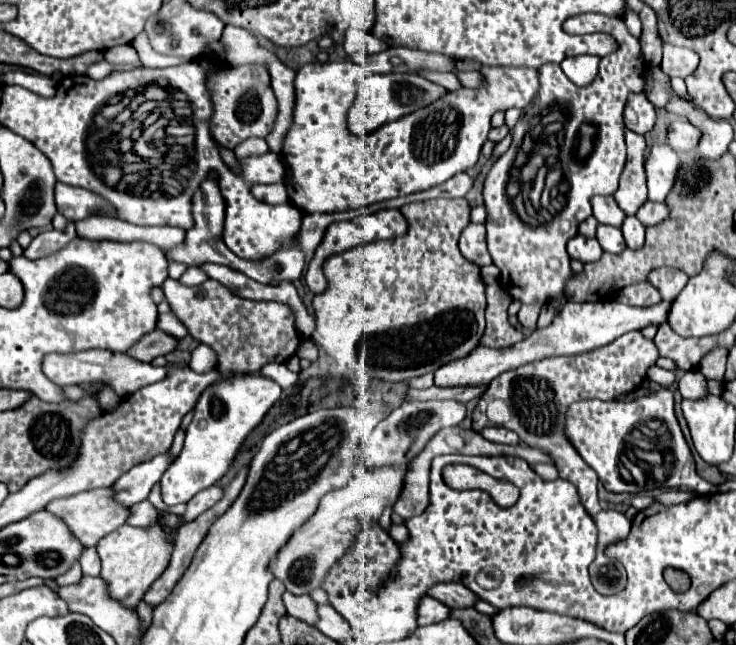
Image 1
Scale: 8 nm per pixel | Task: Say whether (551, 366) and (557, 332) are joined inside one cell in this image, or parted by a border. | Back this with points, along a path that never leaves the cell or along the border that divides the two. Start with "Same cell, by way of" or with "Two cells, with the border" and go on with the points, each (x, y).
Two cells, with the border (498, 377), (504, 371), (516, 369), (516, 367), (531, 363), (532, 361), (553, 356), (581, 355), (582, 353), (599, 349), (611, 342)

